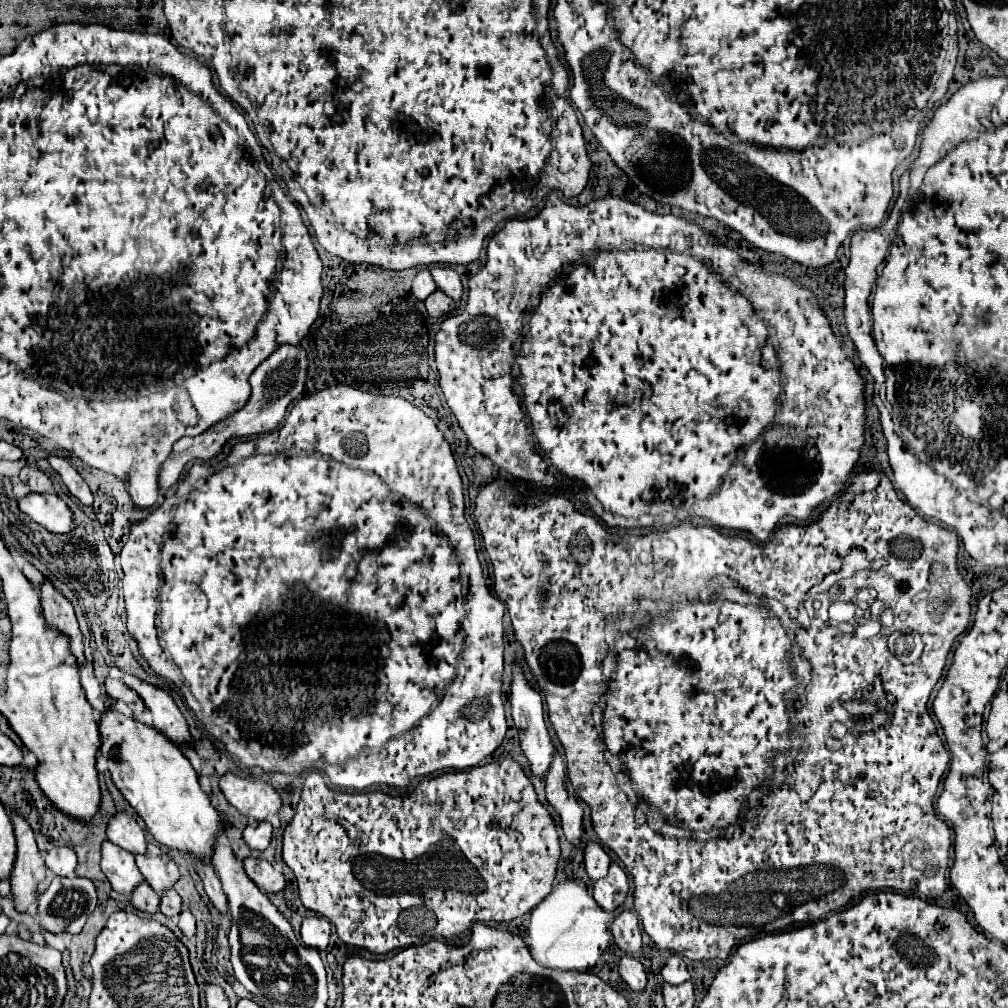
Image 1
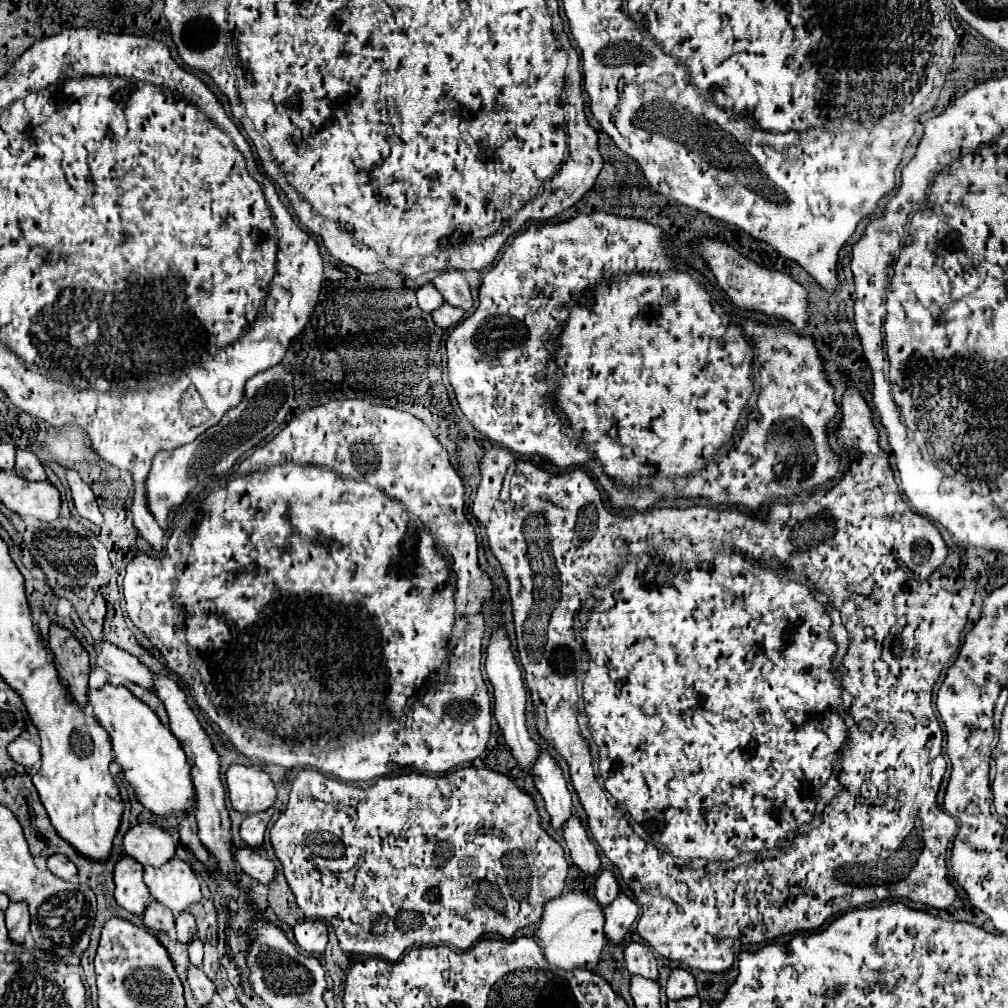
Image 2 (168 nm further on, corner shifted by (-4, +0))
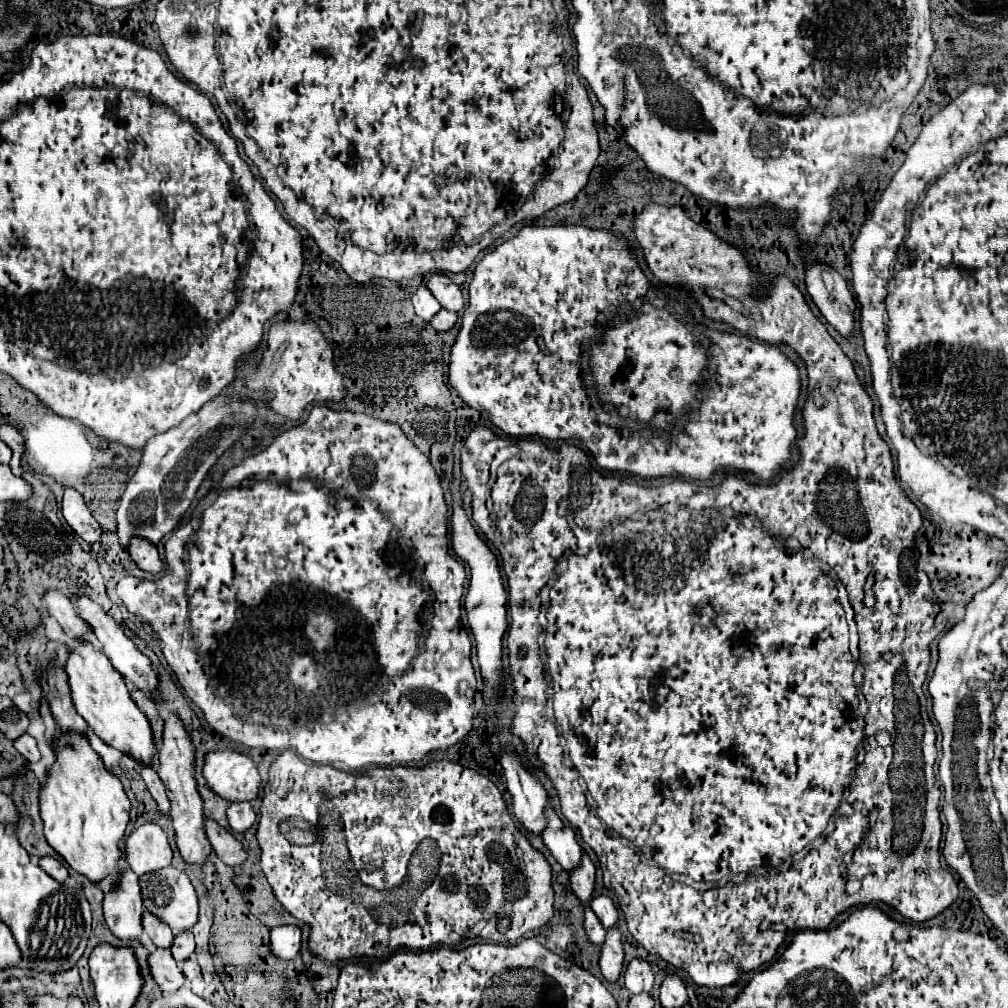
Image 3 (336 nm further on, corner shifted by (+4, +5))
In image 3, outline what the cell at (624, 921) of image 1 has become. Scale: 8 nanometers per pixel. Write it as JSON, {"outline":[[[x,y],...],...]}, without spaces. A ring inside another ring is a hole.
{"outline":[[[635,957],[625,967],[623,979],[625,979],[625,987],[631,993],[651,991],[651,987],[653,987],[653,971],[651,971],[651,965],[645,959],[637,959]]]}

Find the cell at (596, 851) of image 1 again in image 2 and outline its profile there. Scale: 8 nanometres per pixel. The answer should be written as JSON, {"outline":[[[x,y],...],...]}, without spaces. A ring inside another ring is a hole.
{"outline":[[[601,872],[595,880],[595,896],[603,908],[607,908],[617,896],[619,896],[619,886],[617,880],[611,872]]]}

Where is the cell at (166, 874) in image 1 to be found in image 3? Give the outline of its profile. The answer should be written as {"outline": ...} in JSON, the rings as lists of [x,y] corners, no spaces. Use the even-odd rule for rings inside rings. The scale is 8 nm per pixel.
{"outline":[[[165,867],[163,871],[143,875],[139,879],[139,883],[141,883],[141,895],[143,895],[145,909],[151,911],[153,915],[161,917],[165,923],[169,923],[173,933],[189,929],[191,925],[197,923],[197,911],[199,911],[197,909],[197,893],[195,893],[195,887],[191,885],[185,871],[179,871],[175,867]]]}

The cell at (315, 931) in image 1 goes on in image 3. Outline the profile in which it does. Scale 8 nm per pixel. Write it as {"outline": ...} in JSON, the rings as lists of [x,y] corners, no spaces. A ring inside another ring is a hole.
{"outline":[[[281,925],[271,929],[271,951],[281,959],[295,959],[301,951],[303,933],[299,925]]]}

